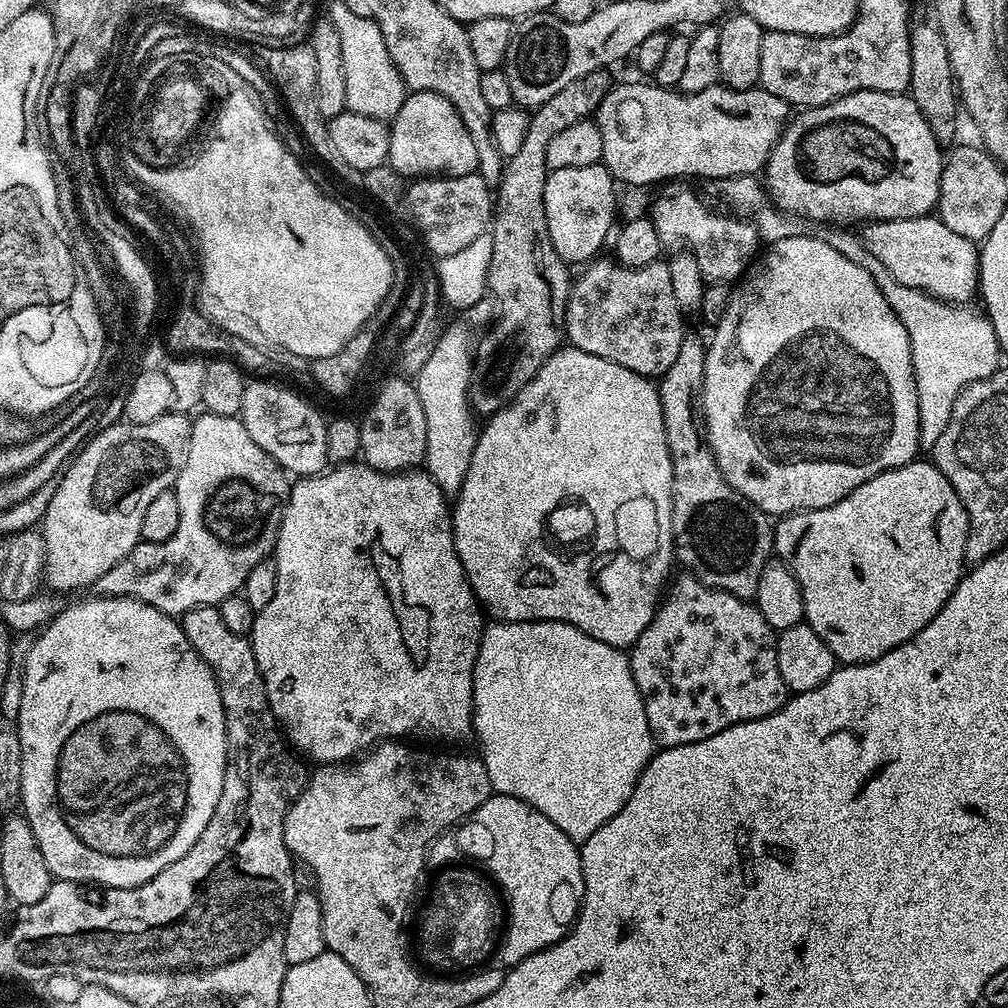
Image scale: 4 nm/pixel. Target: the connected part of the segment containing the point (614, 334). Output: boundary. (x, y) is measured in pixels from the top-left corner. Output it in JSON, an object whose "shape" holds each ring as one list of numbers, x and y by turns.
{"shape":[[596,258,583,269,584,272,573,279,564,315,565,337,573,348,584,350,595,357,606,358,616,365,634,370,640,376,659,378,678,358,682,338,686,334,684,314,674,295,674,285,670,283,670,270,663,259,641,268,627,268,615,258]]}

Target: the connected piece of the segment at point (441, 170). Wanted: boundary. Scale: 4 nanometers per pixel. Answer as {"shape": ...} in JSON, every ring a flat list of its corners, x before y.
{"shape":[[433,91,409,93,391,121,389,132,388,164,405,178,465,176,479,167,477,150,461,116,446,97]]}

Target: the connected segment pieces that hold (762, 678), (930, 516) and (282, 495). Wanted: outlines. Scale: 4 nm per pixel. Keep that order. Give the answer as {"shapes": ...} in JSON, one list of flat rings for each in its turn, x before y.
{"shapes":[[[680,574,675,580,676,577,657,607,655,618,646,630,642,630,628,656,634,682,646,706,646,722,652,731,653,741,661,749,686,746,690,742,710,738,735,724,766,718,783,708,790,698,786,682,782,682,782,673,778,670,777,633,768,625,766,618,762,618,755,603,706,586,691,574]],[[917,458,909,464,903,464,897,468,886,470,882,474,878,474,874,478,870,478,866,482,862,482,862,486,858,486,850,494,846,494,846,498,842,498,838,502,834,502,825,508,809,508,803,512,790,512,786,516,779,517,774,524,774,552,780,563,786,565,798,582,798,586,802,590,802,602,804,603,804,620,818,634,818,638,822,638,822,642,826,642,826,646,830,646,832,653,836,655,837,661,841,665,845,664,868,664,872,660,882,658,882,654,886,654,890,650,894,650,898,646,902,646,910,638,914,638,914,634,918,634,918,630,922,630,930,621,938,614,938,610,942,610,942,606,946,606,948,599,954,594,954,590,960,585,960,577,965,575,966,565,964,562,964,551,966,550,966,538,968,537,968,512,962,506,962,502,958,498,958,494,954,490,954,486,950,486,950,482,941,472,936,469,936,465,927,459]],[[201,411,192,420,188,453,174,491,178,498,178,530,174,530,166,542,137,544,126,558,122,558,122,562,118,562,118,566,106,570,106,574,96,580,94,588,99,595,129,596,162,610,168,616,179,618,191,608,207,604,219,606,226,598,237,595,243,589,250,570,275,553,290,480,280,463,270,458,254,438,250,438,239,418]]]}

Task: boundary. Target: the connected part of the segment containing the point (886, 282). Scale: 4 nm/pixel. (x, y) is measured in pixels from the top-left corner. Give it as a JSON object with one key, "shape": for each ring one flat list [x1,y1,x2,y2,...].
{"shape":[[767,187,762,190,762,196,770,212,762,212,764,208,758,208,750,212,746,219,756,227,765,245,782,242,782,238,813,236,818,242,826,242,826,246,834,246,834,250,838,250,842,258,850,258,850,262,862,266,862,270,866,270,866,274,874,278,878,290,882,290,882,298,886,298,898,322,906,326,918,394,920,446,924,450,932,449,934,442,938,442,938,437,942,435,942,430,946,430,946,422,950,422,950,414,954,410,958,394,962,394,962,390,970,386,970,382,978,382,1001,371,1002,353,991,320,983,311,971,312,968,304,948,304,937,296,906,286,906,282,898,282,898,278,894,278,894,274,886,270,886,265,879,258,874,258,874,254,870,254,863,235,856,233,855,236,852,230,833,224,818,224,784,211,772,200,772,193]]}

